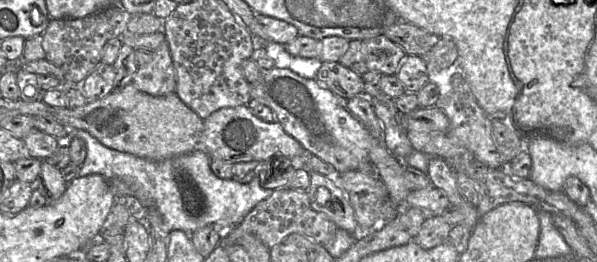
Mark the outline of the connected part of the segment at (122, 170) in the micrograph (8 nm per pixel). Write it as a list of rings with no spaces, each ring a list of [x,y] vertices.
[[[66,127],[66,132],[64,138],[58,139],[59,146],[69,147],[73,137],[81,138],[86,144],[86,158],[78,177],[100,174],[107,180],[118,178],[124,181],[146,209],[155,207],[159,211],[170,232],[181,230],[191,235],[202,227],[212,225],[223,233],[238,225],[258,203],[274,192],[261,187],[257,173],[247,184],[215,176],[210,168],[210,157],[201,147],[190,153],[155,161],[108,148],[81,129]]]

